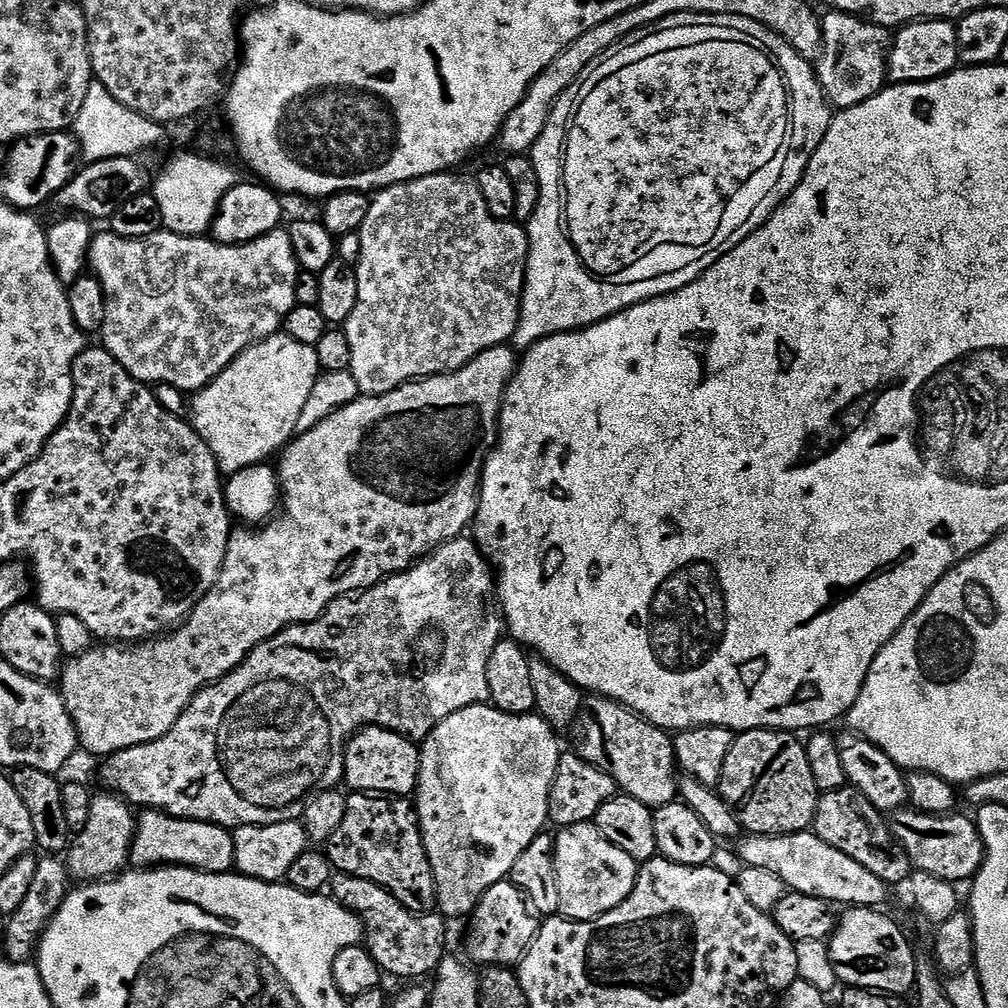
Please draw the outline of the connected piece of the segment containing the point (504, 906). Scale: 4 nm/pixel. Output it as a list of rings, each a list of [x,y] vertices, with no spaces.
[[[511,879],[500,880],[490,886],[490,890],[486,890],[486,894],[470,914],[471,920],[472,925],[468,928],[467,959],[473,965],[480,964],[479,966],[519,965],[526,950],[530,950],[542,923],[541,917],[524,897],[522,890],[518,890]]]

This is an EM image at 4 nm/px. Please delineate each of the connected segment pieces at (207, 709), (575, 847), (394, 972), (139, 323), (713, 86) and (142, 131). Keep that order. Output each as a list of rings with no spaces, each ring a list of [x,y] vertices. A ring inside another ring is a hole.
[[[467,535],[446,542],[441,548],[435,548],[423,560],[416,561],[404,572],[379,580],[373,588],[362,592],[351,592],[349,596],[340,596],[328,604],[317,620],[309,624],[293,624],[284,628],[274,638],[259,644],[233,672],[227,672],[215,684],[209,684],[188,703],[178,722],[162,738],[149,744],[139,744],[103,761],[104,769],[100,776],[105,787],[111,788],[117,795],[124,797],[129,804],[144,810],[166,812],[183,820],[201,820],[207,824],[220,824],[223,828],[235,830],[243,824],[277,824],[287,820],[300,820],[304,815],[304,805],[316,795],[337,787],[344,778],[344,751],[349,739],[365,726],[385,728],[406,736],[413,742],[422,742],[450,714],[466,710],[475,704],[490,701],[490,686],[486,682],[486,665],[494,646],[505,635],[506,621],[502,615],[494,569],[480,552],[475,539]]]
[[[595,823],[575,824],[561,828],[555,833],[556,877],[558,878],[558,898],[560,912],[570,920],[597,920],[602,914],[614,910],[634,890],[638,865],[630,854],[618,850],[614,842],[606,842]]]
[[[333,871],[330,895],[364,923],[368,953],[378,962],[381,973],[408,980],[404,982],[416,982],[419,976],[431,977],[444,961],[449,921],[443,915],[435,911],[411,912],[382,886],[345,872]]]
[[[283,227],[276,228],[270,234],[245,244],[220,244],[211,238],[179,236],[167,230],[161,230],[137,240],[122,238],[111,230],[97,231],[92,237],[91,246],[88,248],[87,263],[106,294],[106,322],[102,329],[102,337],[104,336],[102,347],[135,380],[140,380],[149,386],[169,384],[170,387],[177,388],[180,392],[188,392],[187,394],[199,392],[214,378],[218,378],[218,374],[222,374],[222,370],[226,370],[226,366],[230,366],[230,362],[234,362],[234,358],[238,358],[238,354],[245,352],[251,344],[257,344],[260,340],[277,335],[283,329],[284,319],[288,317],[290,310],[297,305],[294,298],[294,282],[302,271],[300,265],[296,263],[294,246],[290,246],[290,234]]]
[[[726,14],[667,16],[662,22],[651,24],[649,28],[640,28],[624,40],[619,40],[613,48],[607,48],[600,56],[600,64],[596,64],[592,72],[598,73],[600,78],[597,88],[593,89],[580,111],[568,158],[572,229],[569,232],[560,229],[556,218],[556,203],[552,200],[541,200],[526,222],[528,269],[524,275],[524,297],[520,300],[520,324],[510,341],[511,347],[516,350],[527,350],[539,340],[559,332],[588,328],[626,310],[631,304],[641,304],[643,300],[677,292],[679,288],[694,282],[705,270],[714,266],[714,262],[734,250],[734,246],[743,242],[754,229],[761,228],[774,209],[783,204],[784,199],[795,190],[814,150],[818,150],[826,138],[826,130],[832,125],[834,115],[828,99],[824,97],[824,91],[816,81],[813,65],[799,56],[781,36],[758,22],[750,22],[750,18]],[[610,282],[616,292],[608,290]],[[612,296],[616,296],[616,308],[608,308],[608,304],[612,304]]]
[[[95,82],[86,90],[86,102],[82,102],[82,110],[78,110],[78,118],[74,125],[76,142],[80,146],[80,156],[85,161],[105,160],[119,156],[136,156],[143,148],[156,144],[166,132],[165,125],[155,124],[142,114],[122,106],[106,86]]]

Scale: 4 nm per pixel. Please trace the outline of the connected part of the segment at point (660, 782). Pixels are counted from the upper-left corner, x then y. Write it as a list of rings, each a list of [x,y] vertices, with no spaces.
[[[595,694],[585,699],[578,721],[579,728],[578,754],[586,762],[596,764],[610,774],[623,795],[638,798],[638,802],[653,810],[677,799],[678,765],[673,737],[665,729],[643,720],[637,712],[624,708],[617,700]]]

